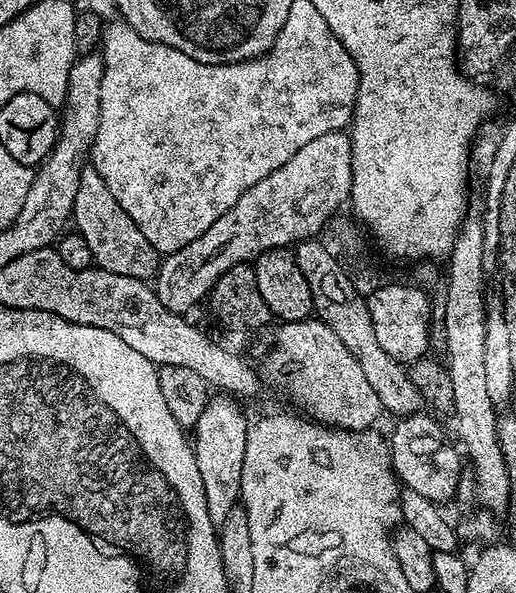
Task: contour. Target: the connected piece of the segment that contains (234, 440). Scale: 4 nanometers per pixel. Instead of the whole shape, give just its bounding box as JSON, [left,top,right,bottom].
[192,395,248,527]

